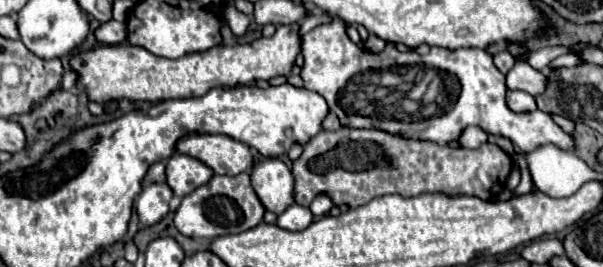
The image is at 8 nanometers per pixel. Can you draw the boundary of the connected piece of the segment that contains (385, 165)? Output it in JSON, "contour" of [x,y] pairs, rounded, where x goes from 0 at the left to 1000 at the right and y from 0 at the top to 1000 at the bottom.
{"contour":[[[567,476],[561,491],[531,491],[504,543],[504,573],[494,603],[488,603],[488,745],[494,768],[511,775],[527,723],[537,723],[551,745],[554,768],[580,768],[597,775],[620,738],[660,723],[667,738],[690,738],[697,723],[740,723],[740,730],[789,730],[796,745],[823,738],[836,700],[839,670],[849,640],[849,596],[826,543],[803,536],[793,558],[766,558],[766,551],[730,551],[716,528],[677,521],[667,506],[650,506],[630,483],[587,483]]]}

